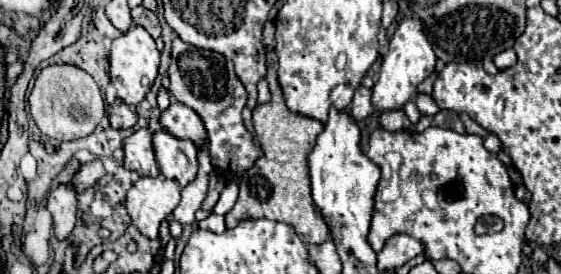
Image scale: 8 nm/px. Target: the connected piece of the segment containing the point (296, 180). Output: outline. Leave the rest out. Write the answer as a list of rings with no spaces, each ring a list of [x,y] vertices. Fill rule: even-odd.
[[[268,52],[268,74],[266,80],[270,84],[272,100],[268,104],[256,106],[252,110],[252,124],[264,156],[256,160],[256,164],[242,176],[238,182],[240,196],[234,208],[226,214],[226,228],[238,226],[238,222],[248,218],[268,218],[274,222],[290,224],[304,244],[322,244],[328,240],[330,230],[312,200],[310,192],[310,176],[308,176],[308,154],[314,148],[316,136],[324,130],[320,120],[294,114],[288,110],[284,102],[284,94],[278,82],[278,54]]]

